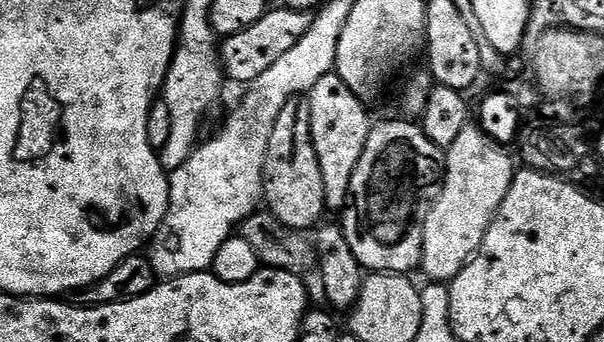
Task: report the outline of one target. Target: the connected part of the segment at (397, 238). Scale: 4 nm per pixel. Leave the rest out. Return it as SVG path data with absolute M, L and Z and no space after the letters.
M407 119L402 120L383 121L380 125L378 122L372 128L365 143L365 151L361 151L361 163L357 163L357 171L353 171L347 208L341 213L345 239L349 239L349 247L353 247L353 255L357 255L357 263L361 263L364 270L371 273L411 275L414 274L414 269L416 272L422 266L425 219L443 190L444 150L436 147L418 124Z

